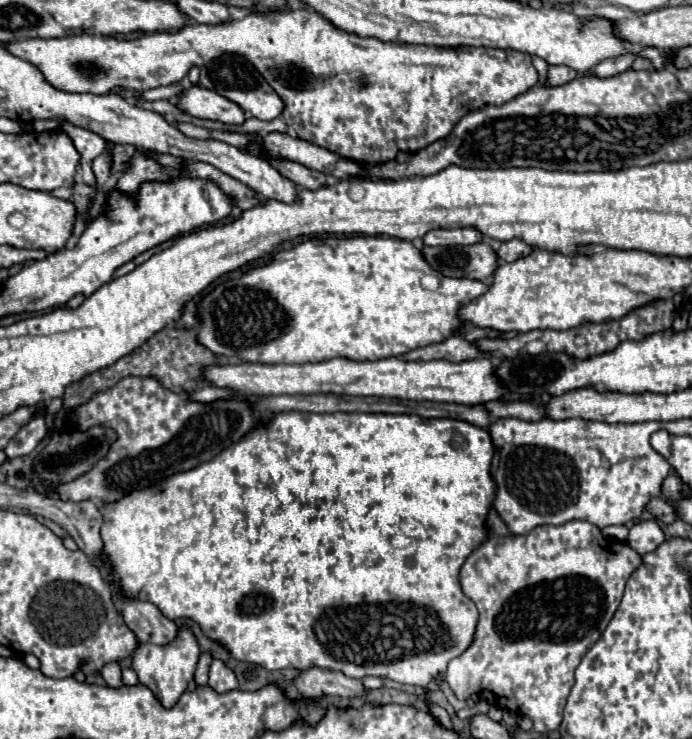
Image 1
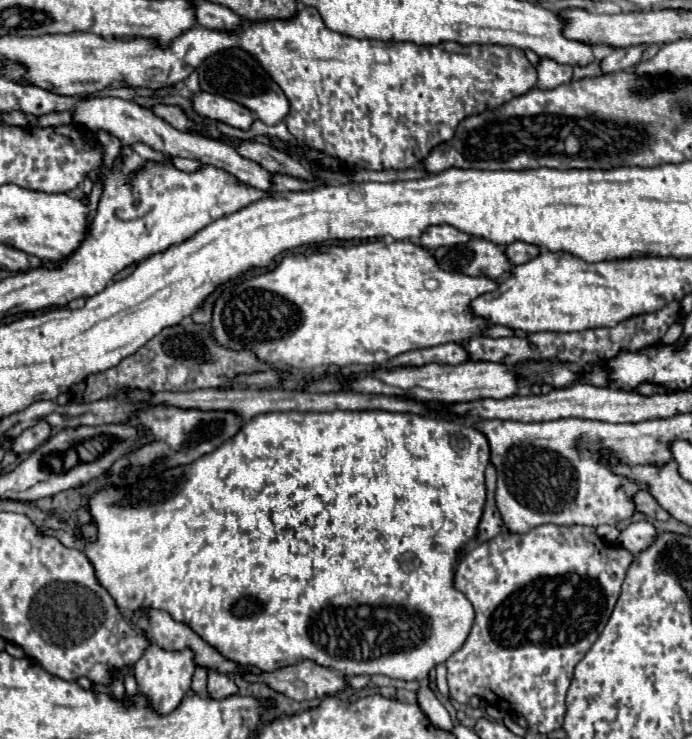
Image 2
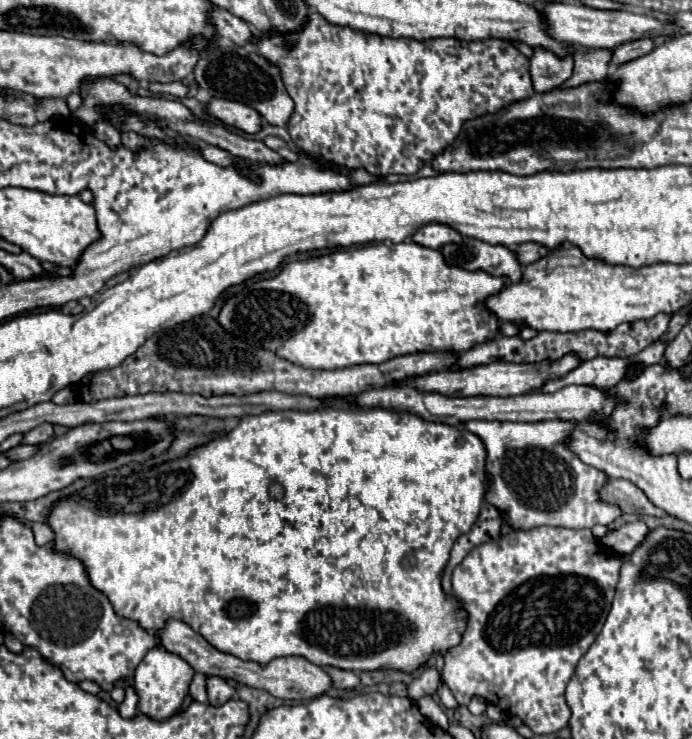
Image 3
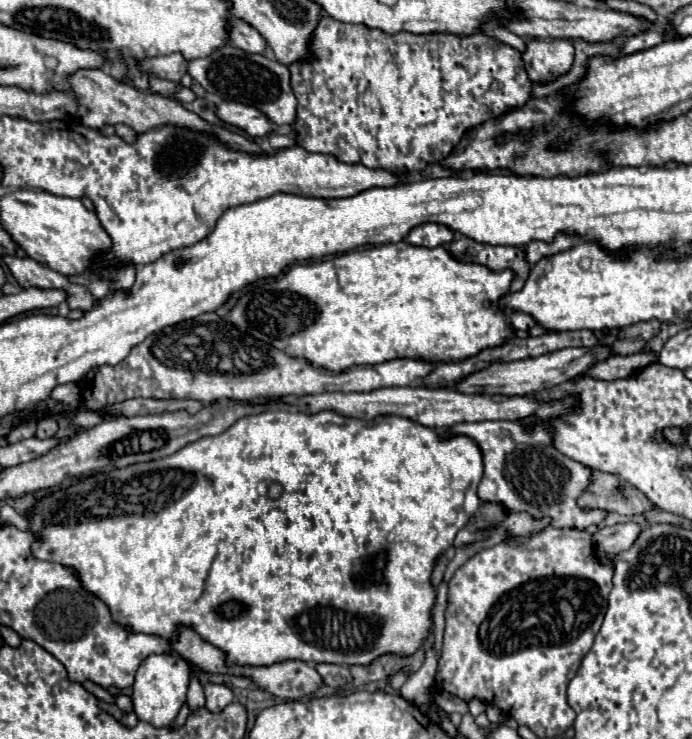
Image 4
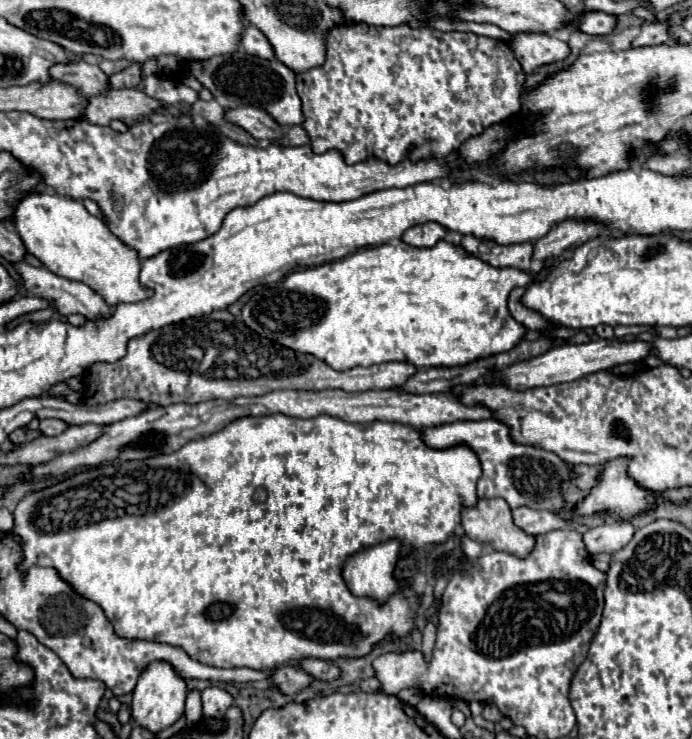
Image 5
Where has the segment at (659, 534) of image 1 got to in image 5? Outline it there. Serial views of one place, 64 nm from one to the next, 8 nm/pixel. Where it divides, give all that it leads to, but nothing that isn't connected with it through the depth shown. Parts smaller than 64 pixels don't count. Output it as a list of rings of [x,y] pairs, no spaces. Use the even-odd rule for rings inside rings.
[[[616,522],[616,524],[606,524],[598,528],[590,528],[584,534],[584,544],[590,552],[590,556],[596,556],[600,552],[618,552],[632,540],[636,528],[630,522]]]

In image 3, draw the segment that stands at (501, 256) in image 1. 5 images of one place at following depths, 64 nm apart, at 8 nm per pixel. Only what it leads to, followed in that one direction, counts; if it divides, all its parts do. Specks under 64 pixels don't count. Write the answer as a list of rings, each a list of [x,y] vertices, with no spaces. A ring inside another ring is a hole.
[[[526,242],[526,244],[518,244],[514,252],[516,252],[516,256],[518,256],[518,262],[520,262],[522,266],[528,266],[528,264],[536,262],[538,258],[546,256],[546,254],[548,254],[548,248],[540,246],[540,244],[534,244],[534,242]]]

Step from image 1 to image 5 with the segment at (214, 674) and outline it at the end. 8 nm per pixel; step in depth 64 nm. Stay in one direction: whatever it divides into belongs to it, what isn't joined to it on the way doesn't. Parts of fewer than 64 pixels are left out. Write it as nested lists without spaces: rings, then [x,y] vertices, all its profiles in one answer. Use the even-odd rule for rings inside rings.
[[[210,686],[202,690],[202,704],[204,704],[204,716],[206,718],[222,718],[224,712],[232,706],[234,698],[216,686]]]

